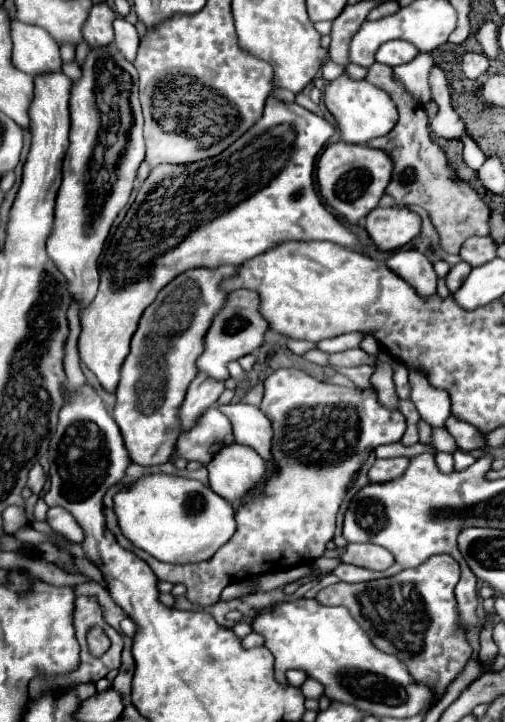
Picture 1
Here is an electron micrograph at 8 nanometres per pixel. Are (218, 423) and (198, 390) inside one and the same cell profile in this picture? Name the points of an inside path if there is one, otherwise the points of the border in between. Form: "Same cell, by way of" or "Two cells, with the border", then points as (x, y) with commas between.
Two cells, with the border (181, 433), (186, 432), (186, 430), (189, 430), (194, 424), (197, 424), (198, 420), (201, 420), (202, 416), (206, 413), (206, 410), (215, 407)

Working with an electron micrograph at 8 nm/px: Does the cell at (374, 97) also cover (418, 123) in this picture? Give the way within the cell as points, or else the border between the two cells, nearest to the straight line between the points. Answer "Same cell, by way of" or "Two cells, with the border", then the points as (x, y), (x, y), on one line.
Two cells, with the border (365, 79), (370, 84), (376, 86), (376, 88), (385, 90), (386, 94), (390, 96), (396, 105), (399, 116), (397, 124), (385, 136)

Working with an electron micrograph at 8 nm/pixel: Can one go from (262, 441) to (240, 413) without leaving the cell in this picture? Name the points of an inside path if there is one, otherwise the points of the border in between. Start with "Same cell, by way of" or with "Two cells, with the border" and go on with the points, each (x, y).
Same cell, by way of (247, 430)

